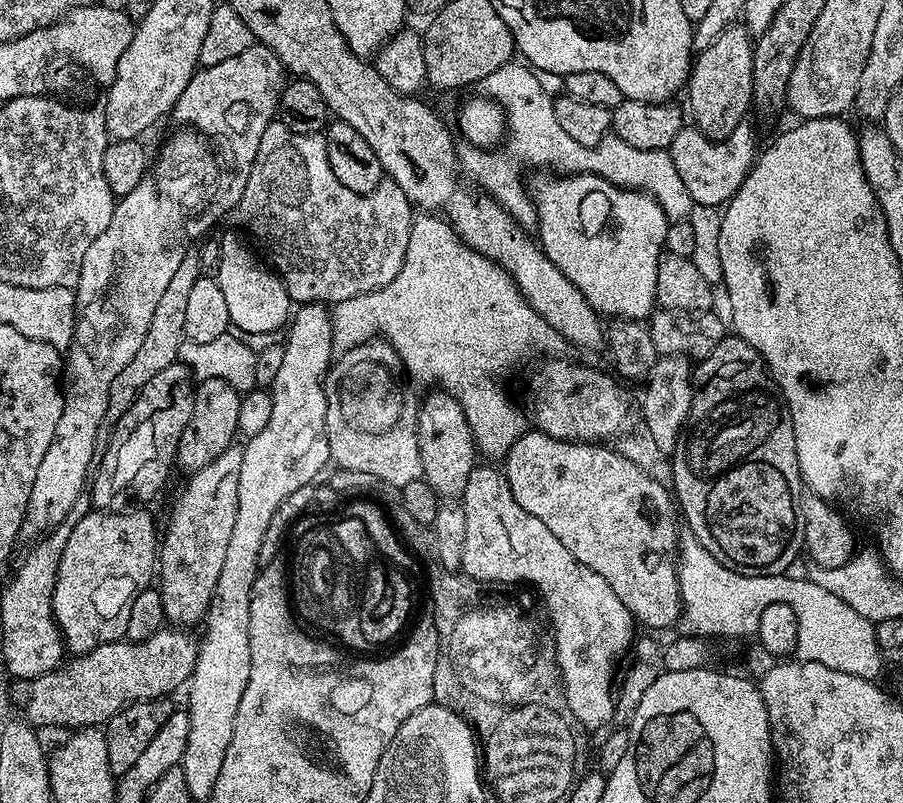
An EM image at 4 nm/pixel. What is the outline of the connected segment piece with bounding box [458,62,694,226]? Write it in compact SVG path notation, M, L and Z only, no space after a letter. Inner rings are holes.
M516 63L504 64L482 81L483 95L495 100L506 113L506 139L502 147L499 150L461 147L458 164L484 187L481 189L486 190L487 195L510 213L517 224L532 226L536 223L533 197L529 189L528 192L524 189L524 180L520 177L520 171L527 164L533 164L536 168L549 168L552 174L591 172L620 188L646 192L655 198L658 206L662 206L669 221L686 220L693 215L694 205L690 194L686 186L682 186L682 178L678 178L678 170L674 170L674 162L666 150L638 150L638 146L626 146L626 142L622 142L622 138L615 134L605 136L602 142L592 148L582 146L582 142L574 142L574 138L570 138L570 134L558 126L558 118L554 118L553 97L548 96L543 82L539 80L541 77L531 67Z

